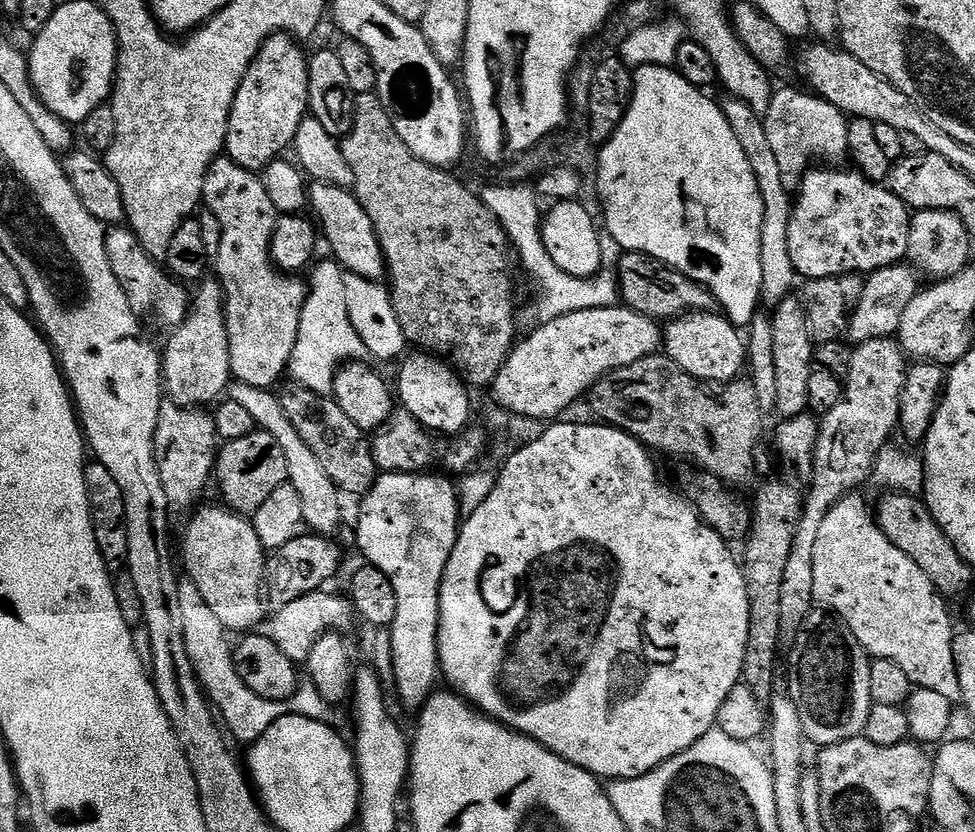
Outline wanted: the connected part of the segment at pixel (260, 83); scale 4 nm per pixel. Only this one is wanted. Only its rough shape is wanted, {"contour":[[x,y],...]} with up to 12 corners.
{"contour":[[268,37],[238,86],[224,147],[254,173],[309,115],[309,57]]}

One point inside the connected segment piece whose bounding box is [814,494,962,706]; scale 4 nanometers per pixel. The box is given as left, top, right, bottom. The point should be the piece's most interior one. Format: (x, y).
(891, 607)

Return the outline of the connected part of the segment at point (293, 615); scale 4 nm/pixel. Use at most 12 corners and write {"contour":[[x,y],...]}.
{"contour":[[311,592],[279,605],[266,624],[297,666],[327,632],[358,615],[347,595]]}

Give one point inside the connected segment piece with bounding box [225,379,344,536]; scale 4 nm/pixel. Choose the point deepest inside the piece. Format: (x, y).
(322, 511)

